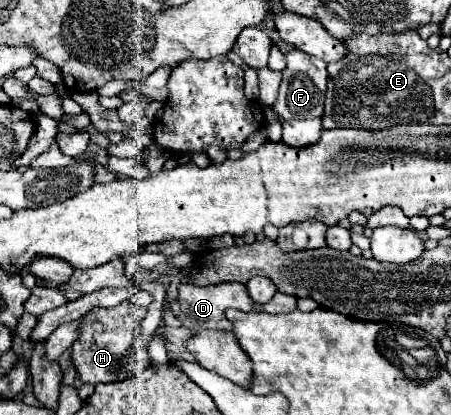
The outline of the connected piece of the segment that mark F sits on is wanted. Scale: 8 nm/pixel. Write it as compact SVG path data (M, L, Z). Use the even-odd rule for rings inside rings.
M297 49L285 53L287 69L283 71L283 81L279 87L279 97L273 103L273 111L289 121L289 119L311 119L323 117L323 101L325 101L325 87L327 87L327 63L311 57L307 53L299 53Z

